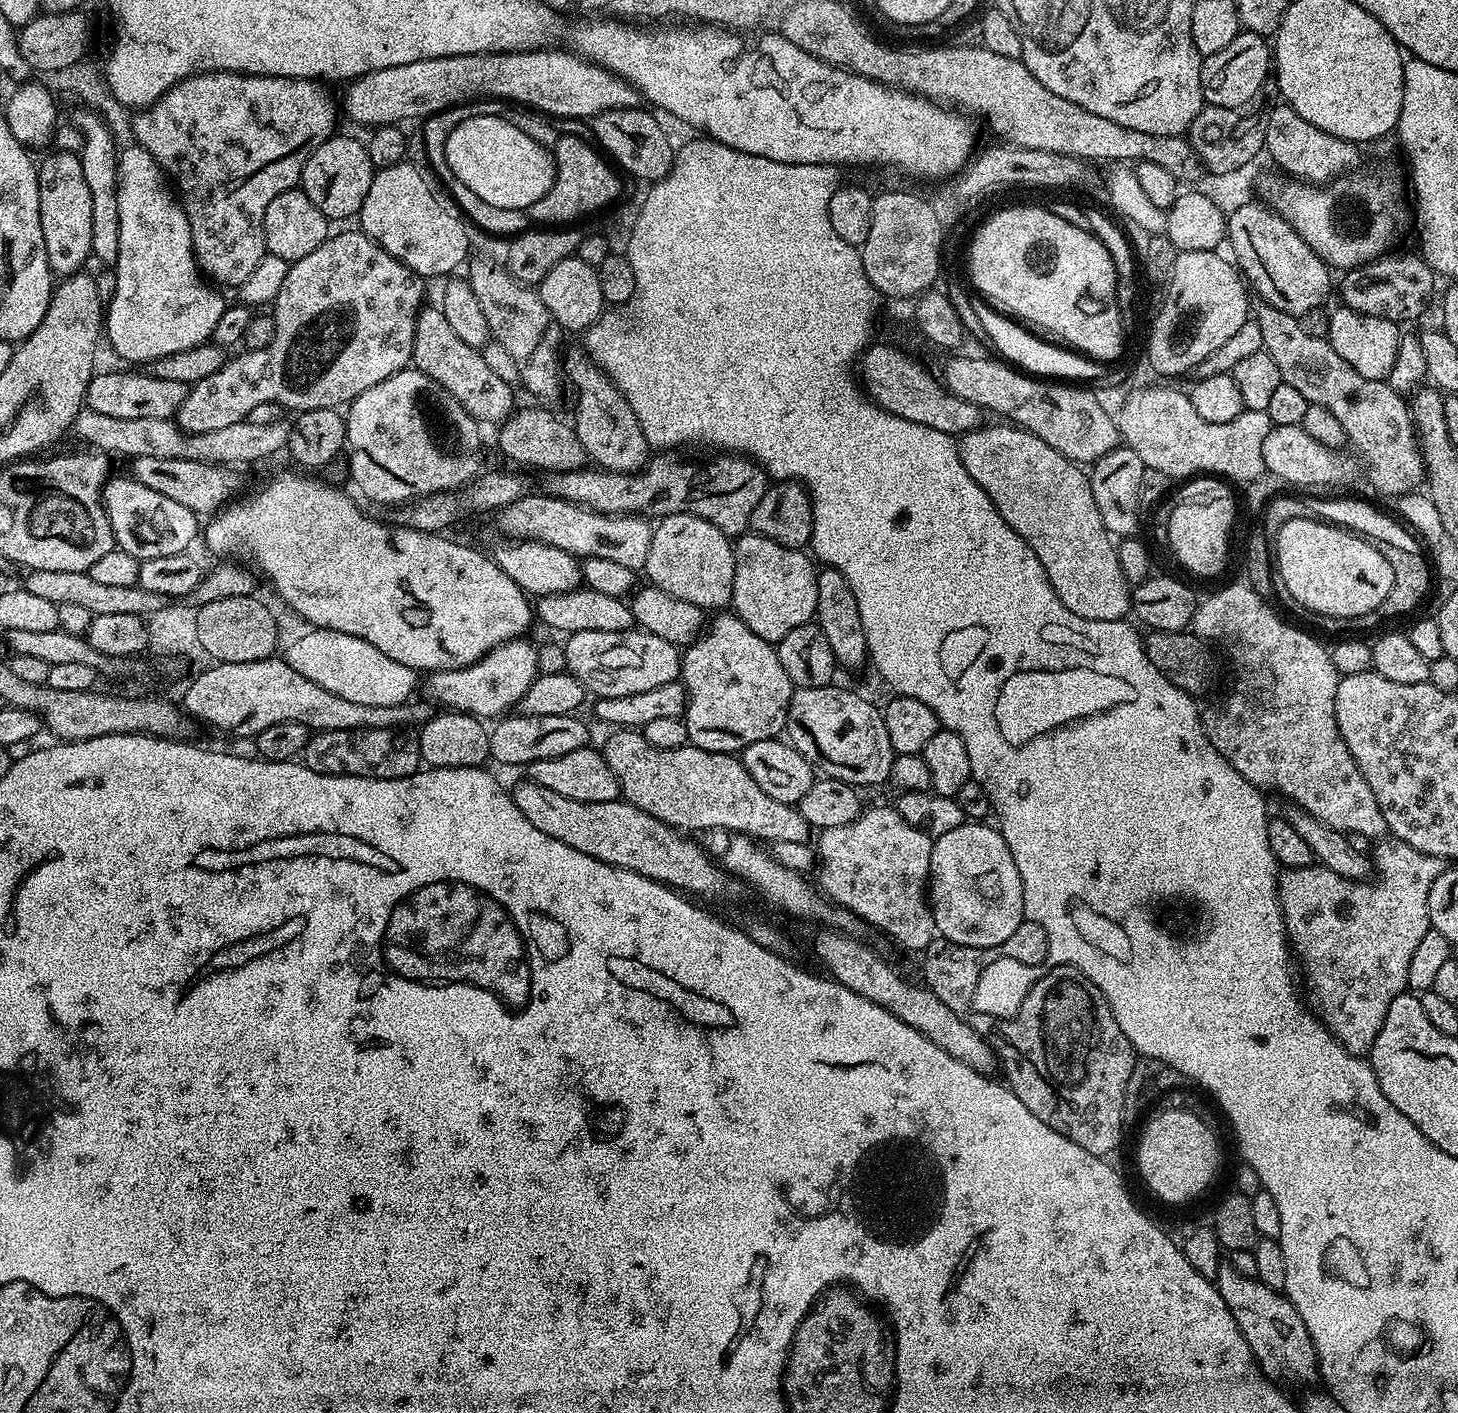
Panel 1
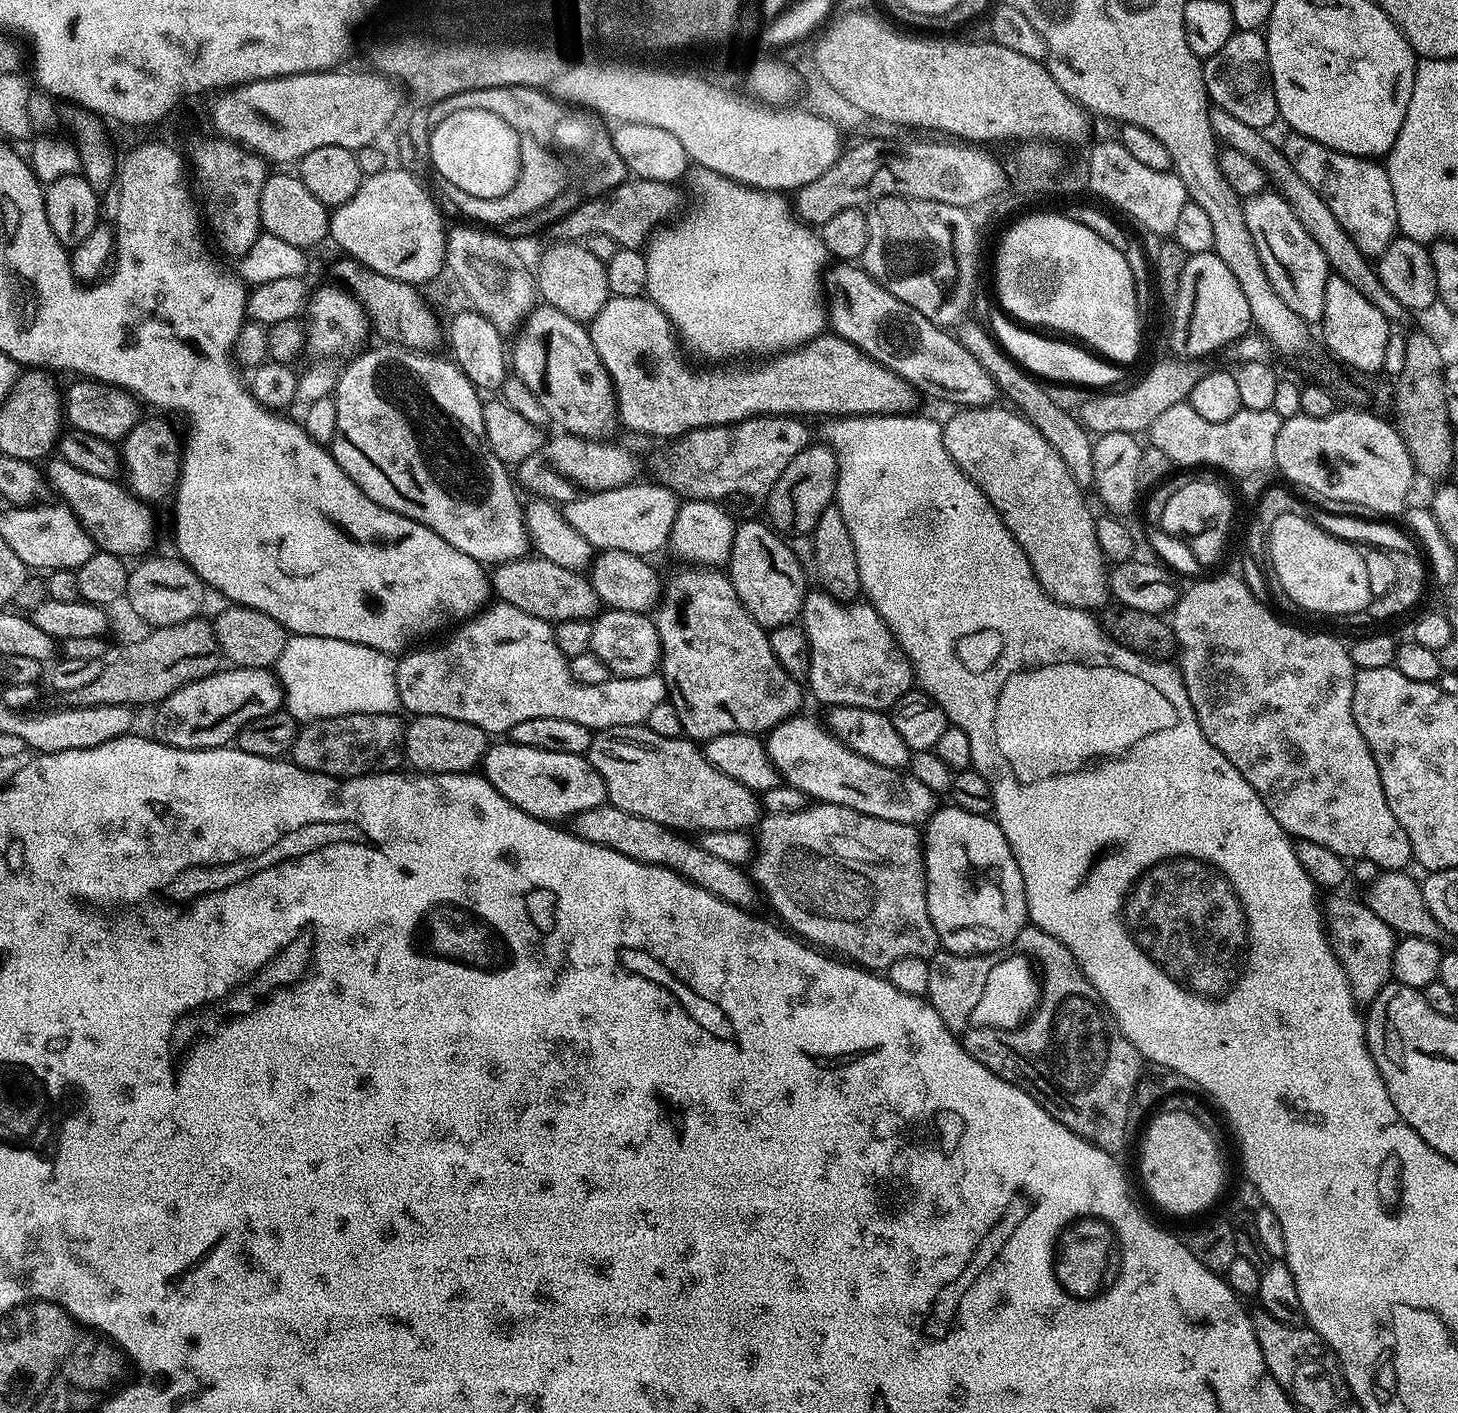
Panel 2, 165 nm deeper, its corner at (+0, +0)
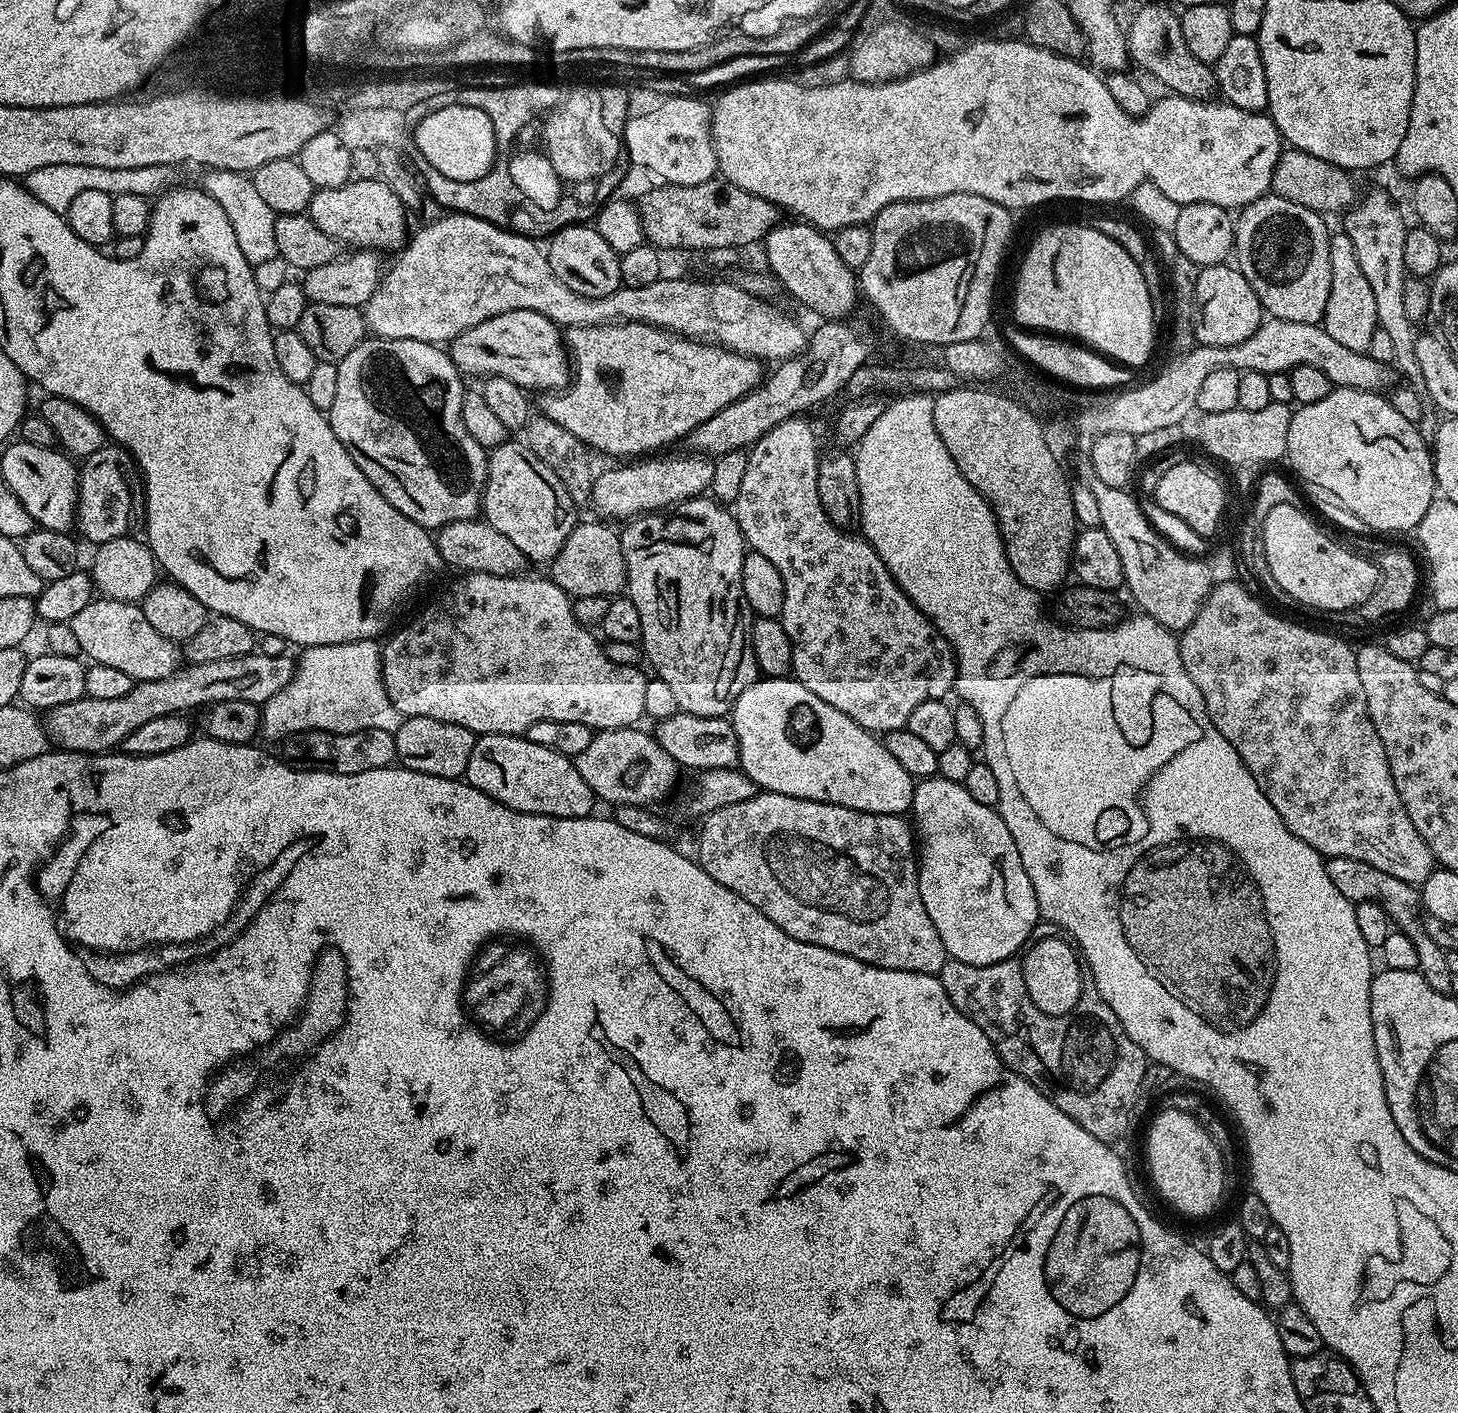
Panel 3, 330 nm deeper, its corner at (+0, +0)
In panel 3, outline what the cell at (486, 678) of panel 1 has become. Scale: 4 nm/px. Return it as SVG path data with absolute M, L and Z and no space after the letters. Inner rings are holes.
M469 572L461 575L459 577L461 580L453 586L449 596L434 601L425 612L418 613L405 628L398 629L399 627L397 627L383 641L380 665L386 694L390 694L390 702L394 702L394 706L398 706L398 710L404 717L438 718L438 722L454 722L458 726L466 726L466 730L482 736L519 736L527 733L528 728L534 726L534 722L546 722L547 720L582 722L582 726L603 730L605 728L631 728L639 725L645 719L646 686L649 677L643 676L640 668L618 666L614 662L610 662L610 658L606 658L604 653L603 643L599 639L596 641L597 633L585 628L584 624L578 622L578 618L574 616L573 597L563 592L547 575L528 575L499 576L481 572Z

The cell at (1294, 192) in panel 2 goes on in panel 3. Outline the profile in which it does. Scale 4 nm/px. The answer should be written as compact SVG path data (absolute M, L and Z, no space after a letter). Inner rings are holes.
M1148 2L1138 7L1131 14L1129 24L1126 24L1125 40L1129 59L1158 80L1167 91L1191 100L1209 99L1215 95L1215 69L1199 61L1187 49L1180 18L1175 11L1158 2Z

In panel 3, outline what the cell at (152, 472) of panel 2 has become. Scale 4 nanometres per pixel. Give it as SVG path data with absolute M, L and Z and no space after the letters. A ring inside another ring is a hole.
M108 442L102 450L94 450L94 454L83 457L78 468L75 527L80 528L92 546L129 535L131 528L141 523L143 514L144 481L126 448Z

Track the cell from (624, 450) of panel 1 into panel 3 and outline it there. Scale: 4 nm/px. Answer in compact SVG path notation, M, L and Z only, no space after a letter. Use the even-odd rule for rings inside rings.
M506 310L506 314L494 314L494 318L486 318L486 322L478 322L478 326L470 326L470 330L458 334L446 351L465 377L501 376L519 388L537 388L540 394L567 388L574 371L560 325L534 310Z

